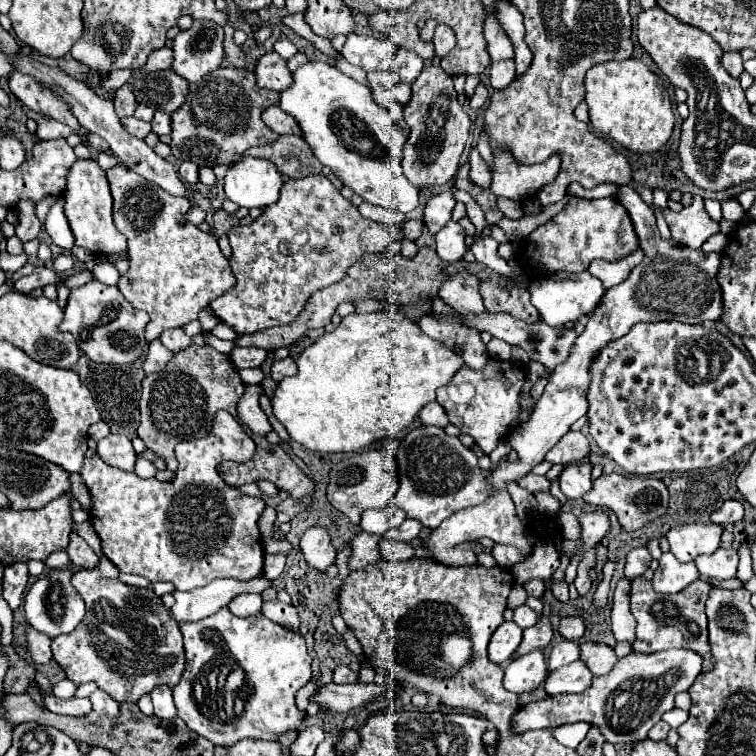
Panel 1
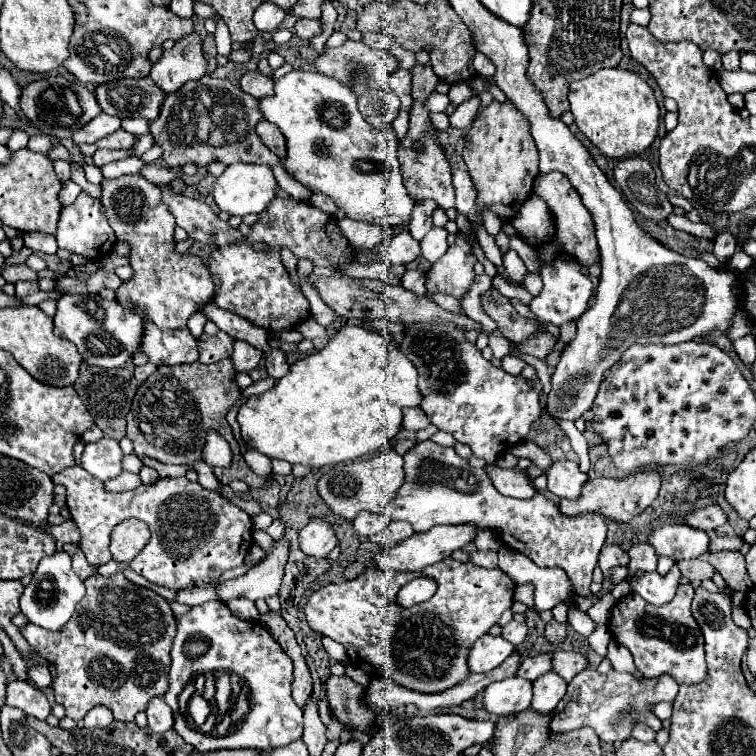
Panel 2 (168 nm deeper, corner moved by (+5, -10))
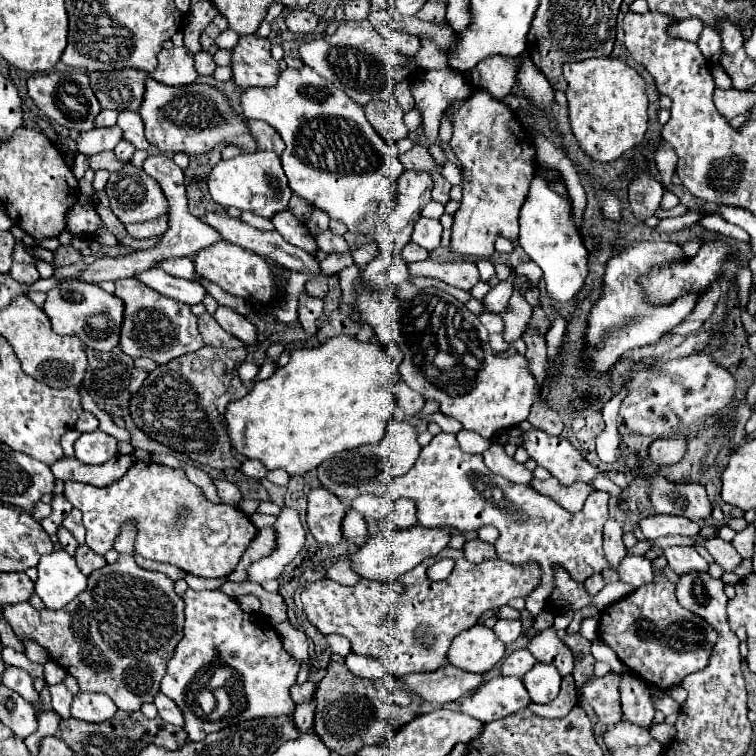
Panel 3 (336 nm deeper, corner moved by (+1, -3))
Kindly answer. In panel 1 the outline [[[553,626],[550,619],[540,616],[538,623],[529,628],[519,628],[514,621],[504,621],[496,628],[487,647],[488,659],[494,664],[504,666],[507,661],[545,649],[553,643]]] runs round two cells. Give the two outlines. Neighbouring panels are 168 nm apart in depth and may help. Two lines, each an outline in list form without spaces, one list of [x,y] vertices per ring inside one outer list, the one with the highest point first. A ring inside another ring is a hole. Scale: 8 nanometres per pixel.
[[[543,616],[539,617],[538,623],[534,623],[534,626],[523,629],[522,642],[515,650],[513,659],[523,654],[529,654],[529,652],[545,649],[548,645],[554,644],[552,641],[554,637],[552,629],[550,619]]]
[[[504,621],[496,628],[487,647],[488,659],[494,664],[504,666],[513,659],[513,654],[523,638],[523,629],[514,621]]]

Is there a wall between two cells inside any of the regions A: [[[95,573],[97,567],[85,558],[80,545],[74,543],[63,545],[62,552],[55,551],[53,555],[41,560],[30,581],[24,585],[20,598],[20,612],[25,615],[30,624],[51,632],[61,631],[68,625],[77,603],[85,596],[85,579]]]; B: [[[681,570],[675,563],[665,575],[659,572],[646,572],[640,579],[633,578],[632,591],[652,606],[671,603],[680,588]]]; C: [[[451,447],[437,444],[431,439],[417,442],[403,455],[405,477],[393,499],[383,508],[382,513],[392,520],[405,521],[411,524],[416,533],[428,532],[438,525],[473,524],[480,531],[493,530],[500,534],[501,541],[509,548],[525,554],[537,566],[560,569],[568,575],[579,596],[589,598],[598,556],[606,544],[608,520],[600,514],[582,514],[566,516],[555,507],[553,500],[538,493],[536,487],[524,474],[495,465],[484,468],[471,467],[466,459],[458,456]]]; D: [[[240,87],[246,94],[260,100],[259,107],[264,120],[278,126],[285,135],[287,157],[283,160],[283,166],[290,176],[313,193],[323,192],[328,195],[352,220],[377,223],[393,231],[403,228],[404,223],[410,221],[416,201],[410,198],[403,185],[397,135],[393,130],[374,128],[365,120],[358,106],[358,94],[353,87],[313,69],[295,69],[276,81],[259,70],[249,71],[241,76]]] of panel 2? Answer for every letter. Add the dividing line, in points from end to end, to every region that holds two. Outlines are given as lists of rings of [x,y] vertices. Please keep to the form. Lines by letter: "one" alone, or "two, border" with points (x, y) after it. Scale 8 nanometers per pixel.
A: two, border (63, 551), (68, 555), (72, 569), (83, 581)
B: one
C: two, border (484, 468), (494, 486), (505, 495), (527, 498), (537, 493)
D: two, border (275, 81), (275, 91), (260, 100)

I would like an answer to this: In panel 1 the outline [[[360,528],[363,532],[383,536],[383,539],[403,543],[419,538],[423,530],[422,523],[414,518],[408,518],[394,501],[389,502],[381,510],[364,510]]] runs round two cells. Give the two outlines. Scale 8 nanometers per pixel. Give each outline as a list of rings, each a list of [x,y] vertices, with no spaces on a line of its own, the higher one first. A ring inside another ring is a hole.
[[[391,501],[381,510],[364,510],[360,519],[360,528],[363,532],[383,536],[386,531],[401,526],[406,518],[405,512],[394,501]]]
[[[406,518],[401,526],[394,527],[383,534],[383,539],[388,539],[394,542],[408,543],[415,538],[419,538],[423,530],[422,523],[414,518]]]

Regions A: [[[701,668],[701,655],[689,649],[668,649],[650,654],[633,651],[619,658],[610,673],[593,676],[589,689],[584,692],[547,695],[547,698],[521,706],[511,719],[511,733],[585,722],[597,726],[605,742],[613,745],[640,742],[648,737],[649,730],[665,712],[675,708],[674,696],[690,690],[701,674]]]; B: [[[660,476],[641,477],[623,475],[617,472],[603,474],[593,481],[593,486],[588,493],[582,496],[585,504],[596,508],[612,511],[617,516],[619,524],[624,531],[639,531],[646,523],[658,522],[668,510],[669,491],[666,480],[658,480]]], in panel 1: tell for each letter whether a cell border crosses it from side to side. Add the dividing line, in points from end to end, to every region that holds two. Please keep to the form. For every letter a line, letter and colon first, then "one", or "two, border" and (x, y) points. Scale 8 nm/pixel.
A: one
B: one

